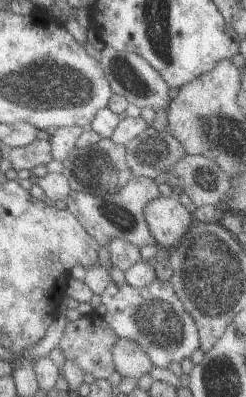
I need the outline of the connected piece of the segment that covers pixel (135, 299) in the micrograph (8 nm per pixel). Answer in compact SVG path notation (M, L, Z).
M155 277L144 287L132 287L110 280L102 290L100 302L105 306L103 322L118 338L137 341L155 366L167 368L169 362L179 363L199 346L193 319L185 312L169 281Z

